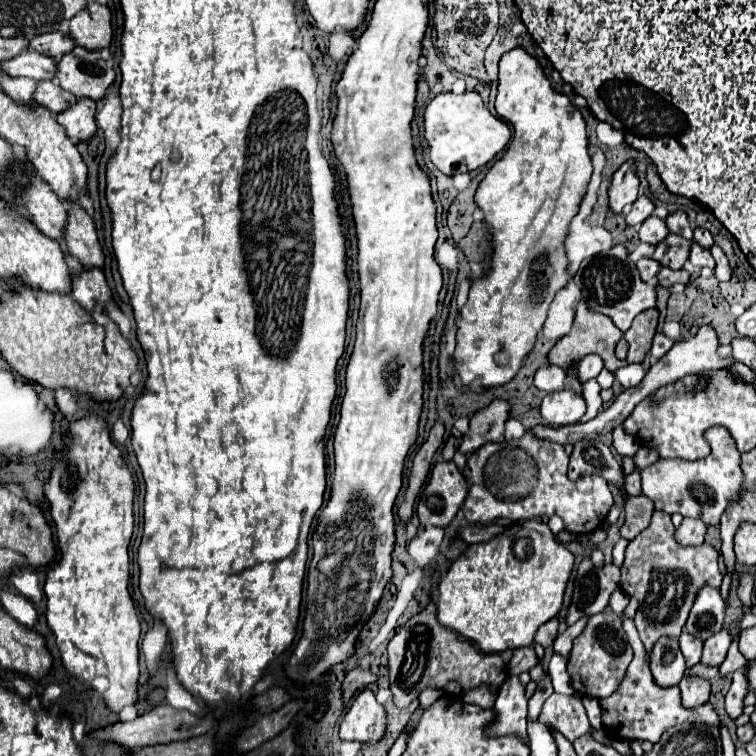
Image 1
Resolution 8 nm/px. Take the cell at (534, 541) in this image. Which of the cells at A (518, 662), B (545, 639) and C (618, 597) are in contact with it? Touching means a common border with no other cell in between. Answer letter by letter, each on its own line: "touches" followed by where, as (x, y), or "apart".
A: touches (523, 647)
B: touches (541, 626)
C: apart

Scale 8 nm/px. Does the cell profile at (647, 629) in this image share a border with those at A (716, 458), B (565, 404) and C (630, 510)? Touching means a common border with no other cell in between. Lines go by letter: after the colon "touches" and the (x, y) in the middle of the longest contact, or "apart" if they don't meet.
A: touches (662, 511)
B: apart
C: touches (644, 528)

